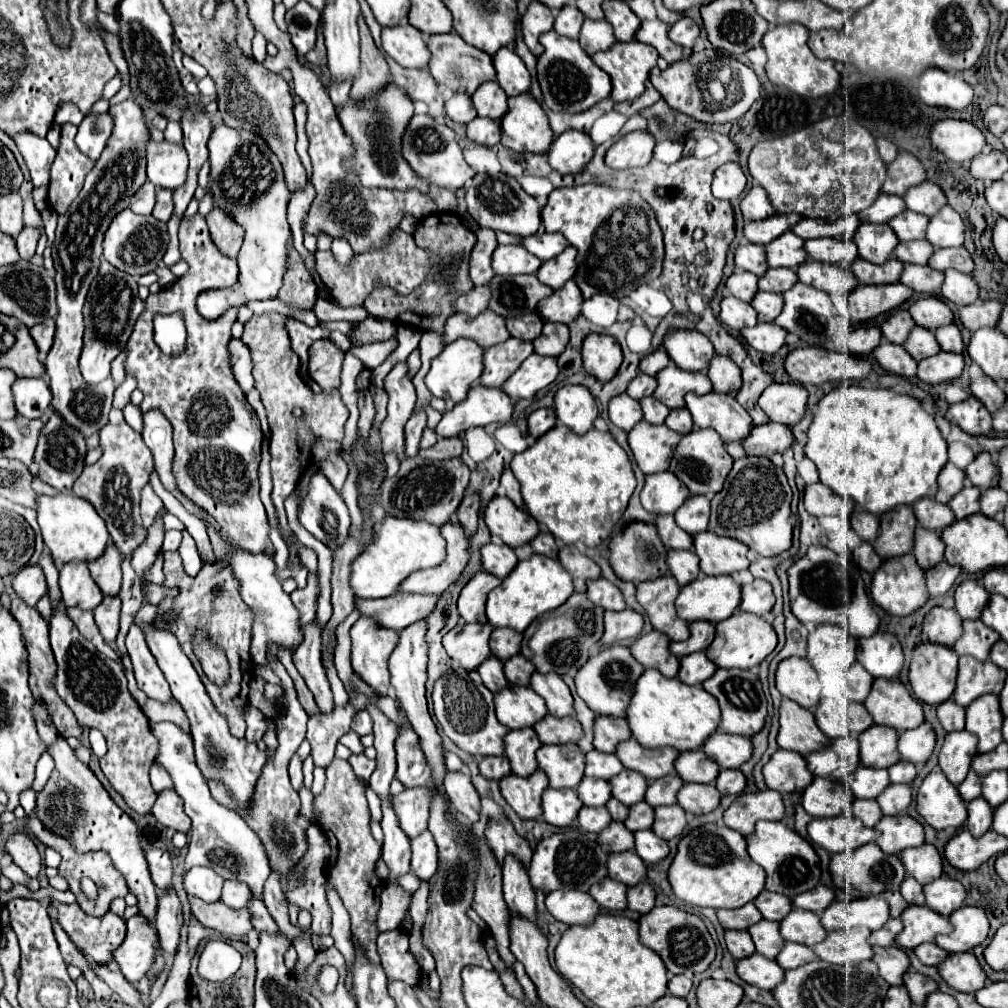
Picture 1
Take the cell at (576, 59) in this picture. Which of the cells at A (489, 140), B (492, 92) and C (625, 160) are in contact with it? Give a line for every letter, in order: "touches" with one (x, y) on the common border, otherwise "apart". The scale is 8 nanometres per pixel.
A: apart
B: apart
C: apart

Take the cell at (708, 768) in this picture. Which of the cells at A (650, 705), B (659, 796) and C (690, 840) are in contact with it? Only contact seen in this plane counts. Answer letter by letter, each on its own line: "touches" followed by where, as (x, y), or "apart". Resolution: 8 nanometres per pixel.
A: touches (690, 750)
B: touches (679, 777)
C: apart

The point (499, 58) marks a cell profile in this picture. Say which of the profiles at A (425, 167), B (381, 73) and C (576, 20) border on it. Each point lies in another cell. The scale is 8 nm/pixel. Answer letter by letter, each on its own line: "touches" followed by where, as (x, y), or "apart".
A: apart
B: apart
C: apart

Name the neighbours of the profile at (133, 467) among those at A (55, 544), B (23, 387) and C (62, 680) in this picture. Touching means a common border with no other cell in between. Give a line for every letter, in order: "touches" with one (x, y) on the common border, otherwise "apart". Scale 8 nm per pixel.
A: touches (96, 512)
B: apart
C: apart

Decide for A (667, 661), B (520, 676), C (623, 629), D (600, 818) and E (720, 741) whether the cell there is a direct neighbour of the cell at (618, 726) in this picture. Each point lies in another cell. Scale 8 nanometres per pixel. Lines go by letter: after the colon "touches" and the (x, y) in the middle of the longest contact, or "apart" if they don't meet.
A: apart
B: apart
C: apart
D: apart
E: apart

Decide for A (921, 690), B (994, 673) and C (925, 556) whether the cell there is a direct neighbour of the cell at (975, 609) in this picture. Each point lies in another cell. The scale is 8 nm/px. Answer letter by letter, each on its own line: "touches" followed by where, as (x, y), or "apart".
A: apart
B: apart
C: apart

